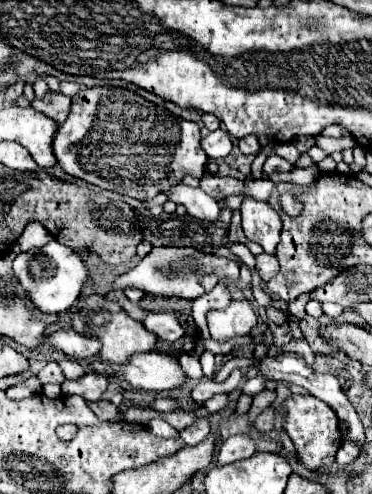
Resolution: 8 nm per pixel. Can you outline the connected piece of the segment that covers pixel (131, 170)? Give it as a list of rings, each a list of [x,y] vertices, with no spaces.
[[[92,88],[72,98],[72,112],[68,120],[60,124],[54,138],[54,154],[70,176],[144,202],[176,186],[186,174],[194,178],[204,176],[208,156],[202,152],[200,136],[200,126],[196,122],[182,120],[126,88]]]

